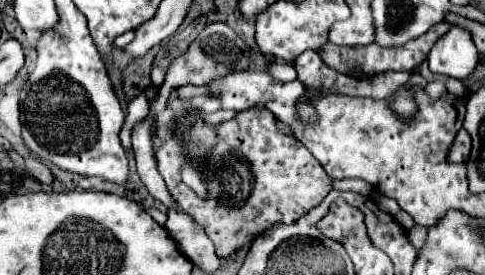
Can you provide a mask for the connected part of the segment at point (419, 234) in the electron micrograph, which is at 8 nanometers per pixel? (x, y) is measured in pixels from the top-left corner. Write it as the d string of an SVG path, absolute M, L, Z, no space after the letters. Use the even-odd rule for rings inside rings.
M414 226L410 232L408 232L408 240L420 250L422 246L424 246L424 242L426 242L426 228L424 226Z

